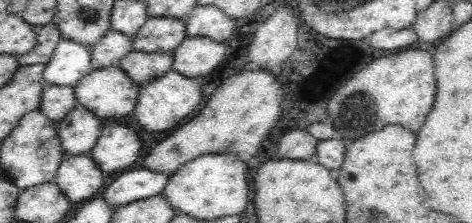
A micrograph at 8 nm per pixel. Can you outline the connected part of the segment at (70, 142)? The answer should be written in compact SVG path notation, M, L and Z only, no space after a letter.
M78 104L58 124L58 137L65 156L88 154L94 148L102 130L101 118Z

